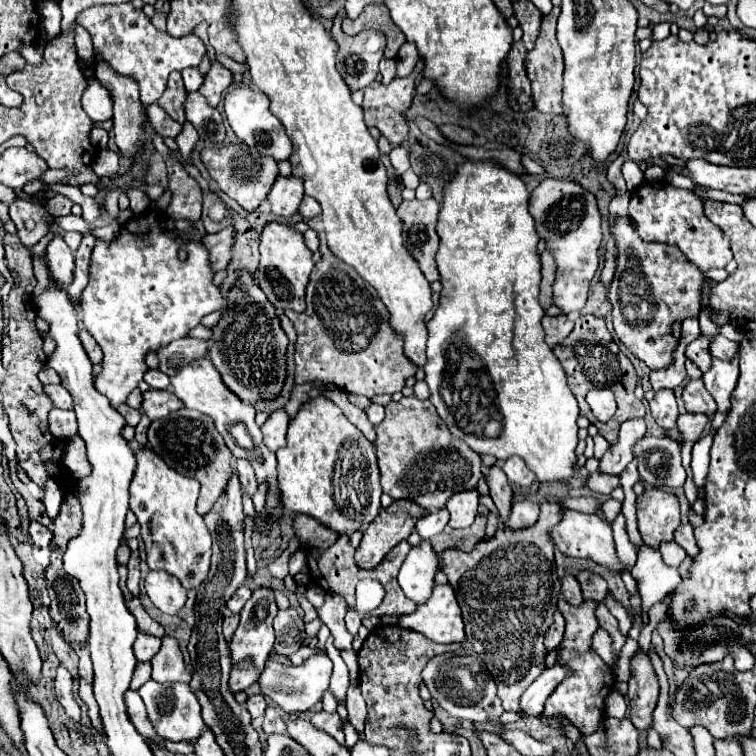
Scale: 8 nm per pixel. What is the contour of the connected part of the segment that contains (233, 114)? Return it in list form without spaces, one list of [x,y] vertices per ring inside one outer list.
[[[235,87],[225,95],[223,101],[225,101],[225,117],[241,143],[247,143],[251,149],[257,149],[261,155],[271,155],[277,161],[289,159],[289,153],[293,153],[291,141],[281,121],[277,121],[277,117],[273,117],[273,113],[269,111],[269,99],[265,97],[265,93],[253,87]]]

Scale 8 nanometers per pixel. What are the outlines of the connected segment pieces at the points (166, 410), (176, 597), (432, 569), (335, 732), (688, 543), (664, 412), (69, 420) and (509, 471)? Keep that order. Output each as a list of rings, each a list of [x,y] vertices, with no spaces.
[[[149,389],[147,393],[143,393],[143,403],[141,403],[141,409],[145,411],[145,415],[155,421],[155,419],[163,419],[167,417],[169,413],[177,411],[183,407],[183,401],[171,393],[171,391],[155,391],[155,389]]]
[[[151,571],[145,579],[145,589],[153,605],[159,611],[173,617],[179,613],[179,609],[187,601],[187,591],[179,585],[179,581],[173,575],[165,571]]]
[[[429,541],[411,545],[409,555],[405,557],[403,567],[399,571],[399,585],[403,593],[417,605],[421,605],[425,599],[429,599],[429,593],[435,585],[433,579],[437,569],[439,569],[437,553],[433,551]]]
[[[319,711],[313,715],[313,721],[311,721],[317,729],[329,733],[337,743],[345,745],[345,735],[343,735],[343,725],[341,725],[341,719],[337,713],[325,713],[325,711]]]
[[[687,523],[687,525],[679,525],[677,527],[677,533],[673,535],[673,541],[679,543],[689,557],[697,555],[697,545],[695,545],[695,537],[693,537],[693,527]]]
[[[669,389],[657,391],[653,401],[649,403],[649,409],[651,409],[653,419],[659,423],[659,427],[663,427],[663,429],[675,427],[679,413],[677,413],[677,401],[675,401],[673,391],[669,391]]]
[[[53,409],[49,413],[49,431],[53,433],[53,437],[57,439],[67,439],[71,435],[77,433],[77,419],[73,411],[61,411],[61,409]]]
[[[509,457],[503,467],[505,475],[509,477],[509,483],[521,485],[521,487],[529,487],[535,481],[535,473],[531,469],[527,469],[525,461],[521,457]]]

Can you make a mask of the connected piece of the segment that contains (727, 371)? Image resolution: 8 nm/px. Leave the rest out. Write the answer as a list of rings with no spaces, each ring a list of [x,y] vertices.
[[[713,357],[709,371],[703,373],[703,383],[707,391],[717,401],[717,411],[727,413],[731,407],[731,391],[735,389],[739,379],[739,359],[733,357],[733,361],[721,361]]]

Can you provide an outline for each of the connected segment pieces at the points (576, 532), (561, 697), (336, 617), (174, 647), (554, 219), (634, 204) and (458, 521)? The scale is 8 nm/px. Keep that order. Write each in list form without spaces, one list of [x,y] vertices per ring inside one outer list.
[[[567,511],[563,515],[563,519],[553,527],[551,539],[559,547],[559,551],[569,555],[569,557],[591,559],[591,561],[611,569],[613,573],[623,573],[623,565],[617,557],[617,549],[615,549],[615,541],[613,541],[613,529],[599,515],[585,515],[579,511]]]
[[[563,597],[557,601],[559,611],[565,617],[565,637],[557,647],[557,663],[571,669],[571,675],[561,681],[553,695],[545,701],[545,709],[539,715],[539,721],[543,725],[553,727],[553,717],[561,715],[567,721],[571,721],[583,735],[591,735],[601,721],[601,715],[605,715],[605,697],[615,687],[615,675],[613,671],[603,663],[603,659],[591,649],[591,637],[597,631],[599,623],[595,617],[597,601],[583,601],[579,607],[569,605]]]
[[[327,595],[327,601],[321,609],[317,609],[319,617],[323,619],[323,623],[327,623],[329,631],[333,633],[333,639],[335,639],[335,647],[337,649],[351,649],[351,641],[353,641],[353,635],[347,631],[345,627],[345,615],[349,611],[349,605],[345,601],[345,597],[341,595]]]
[[[163,637],[161,641],[163,641],[161,651],[151,659],[151,665],[153,665],[151,679],[157,683],[175,683],[175,681],[189,683],[191,673],[183,663],[179,643],[173,637]]]
[[[545,179],[531,193],[529,213],[535,219],[535,227],[545,245],[553,251],[557,261],[557,279],[553,283],[553,303],[563,309],[563,313],[581,311],[587,303],[589,283],[599,267],[599,243],[601,243],[601,213],[595,195],[583,189],[575,181]]]
[[[643,183],[631,195],[629,217],[637,225],[637,233],[639,237],[643,237],[643,241],[675,245],[701,271],[723,269],[733,259],[729,239],[721,229],[707,221],[707,217],[703,215],[701,199],[691,191],[677,189],[673,185]]]
[[[463,491],[457,493],[455,497],[451,497],[447,501],[447,511],[451,515],[449,525],[453,529],[461,529],[461,527],[469,527],[473,523],[473,519],[477,517],[477,491]]]

